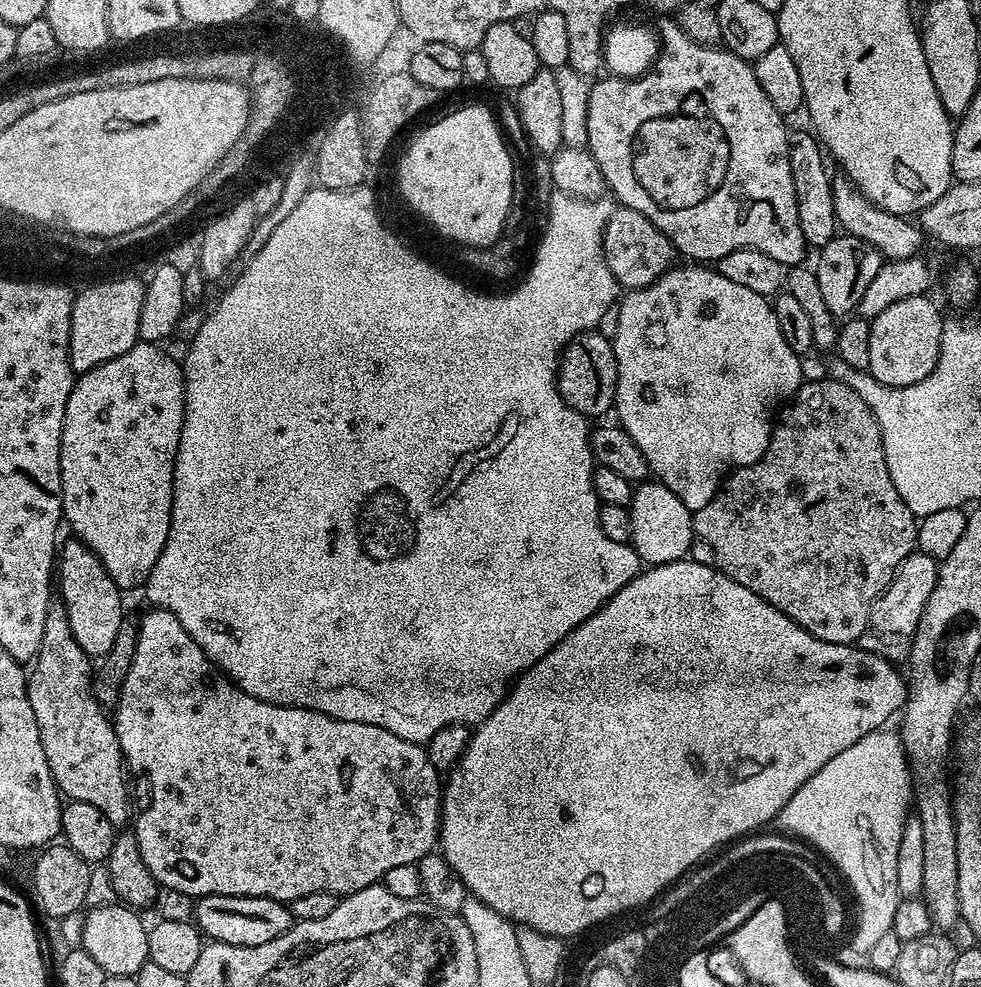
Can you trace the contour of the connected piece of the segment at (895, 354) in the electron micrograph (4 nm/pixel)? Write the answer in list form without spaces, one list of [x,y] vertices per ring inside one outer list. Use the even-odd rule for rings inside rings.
[[[927,295],[902,298],[870,321],[870,362],[867,372],[886,386],[914,386],[938,362],[945,317]]]

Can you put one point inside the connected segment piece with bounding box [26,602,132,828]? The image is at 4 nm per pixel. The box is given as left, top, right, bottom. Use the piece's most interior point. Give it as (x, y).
(79, 737)

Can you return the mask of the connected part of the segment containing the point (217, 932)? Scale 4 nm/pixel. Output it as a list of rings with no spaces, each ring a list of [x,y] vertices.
[[[202,896],[195,901],[196,916],[194,923],[209,941],[217,944],[233,944],[234,946],[262,946],[262,942],[274,942],[294,923],[292,909],[287,903],[261,896]]]

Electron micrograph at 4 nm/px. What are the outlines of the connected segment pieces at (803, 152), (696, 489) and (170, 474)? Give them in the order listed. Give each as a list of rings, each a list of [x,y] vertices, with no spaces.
[[[808,130],[793,131],[788,137],[788,149],[790,150],[790,174],[794,174],[794,194],[804,243],[811,247],[813,244],[813,249],[816,250],[825,248],[838,235],[832,193],[833,177],[828,176],[828,168],[824,165],[825,153],[822,151],[820,141]]]
[[[688,262],[685,265],[685,268],[670,267],[645,288],[631,289],[626,295],[628,297],[619,301],[618,330],[610,339],[616,359],[615,419],[619,427],[624,428],[626,434],[630,434],[630,438],[634,438],[634,446],[642,450],[649,473],[659,483],[665,484],[694,514],[702,510],[706,502],[716,497],[716,492],[729,472],[750,466],[763,458],[772,437],[774,417],[781,411],[782,406],[796,395],[801,384],[805,383],[806,375],[804,376],[804,368],[800,365],[801,357],[788,345],[786,338],[782,338],[782,330],[778,330],[776,309],[770,303],[769,297],[754,293],[748,286],[738,286],[737,283],[723,277],[715,267],[701,266],[696,262]]]
[[[137,342],[126,354],[118,354],[118,358],[110,358],[110,362],[102,362],[91,368],[89,372],[81,372],[75,377],[70,398],[66,402],[66,418],[60,443],[60,473],[62,474],[62,498],[64,499],[63,519],[73,528],[75,539],[83,541],[87,548],[102,562],[102,566],[110,574],[110,578],[122,590],[136,588],[145,583],[154,566],[158,562],[158,554],[162,554],[162,546],[166,546],[166,538],[170,534],[170,514],[172,513],[172,483],[174,482],[174,466],[178,454],[178,442],[182,434],[184,421],[184,369],[181,361],[163,352],[163,347],[147,342]]]

